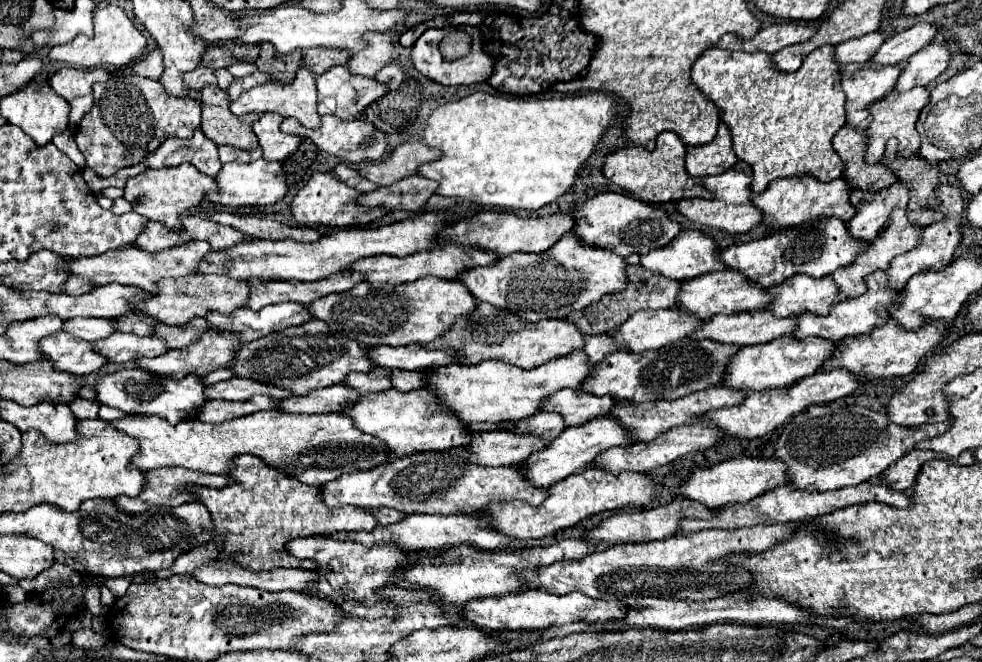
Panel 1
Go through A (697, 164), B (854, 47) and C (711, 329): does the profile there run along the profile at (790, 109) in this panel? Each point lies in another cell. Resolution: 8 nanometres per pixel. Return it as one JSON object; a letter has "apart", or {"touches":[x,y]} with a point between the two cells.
{"A":{"touches":[732,139]},"B":{"touches":[835,56]},"C":"apart"}

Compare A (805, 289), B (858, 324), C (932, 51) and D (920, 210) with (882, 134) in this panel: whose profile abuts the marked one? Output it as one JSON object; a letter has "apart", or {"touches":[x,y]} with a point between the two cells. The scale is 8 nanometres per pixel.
{"A":"apart","B":"apart","C":{"touches":[911,88]},"D":{"touches":[897,149]}}

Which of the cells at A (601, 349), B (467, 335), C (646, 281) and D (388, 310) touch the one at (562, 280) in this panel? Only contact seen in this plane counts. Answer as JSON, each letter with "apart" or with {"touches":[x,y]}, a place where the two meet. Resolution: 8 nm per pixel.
{"A":"apart","B":{"touches":[517,315]},"C":{"touches":[604,294]},"D":{"touches":[468,289]}}

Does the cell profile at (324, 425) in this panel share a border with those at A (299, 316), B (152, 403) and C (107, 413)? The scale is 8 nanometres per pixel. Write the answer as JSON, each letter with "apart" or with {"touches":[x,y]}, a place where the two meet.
{"A":"apart","B":{"touches":[161,418]},"C":{"touches":[118,419]}}

